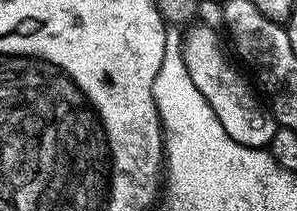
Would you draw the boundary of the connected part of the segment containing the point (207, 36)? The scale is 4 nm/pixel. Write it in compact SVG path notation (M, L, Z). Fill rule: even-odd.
M189 26L188 32L182 35L182 50L186 69L190 73L190 81L198 85L198 93L206 97L210 109L214 109L214 117L222 121L222 129L247 147L267 148L271 144L277 129L277 122L272 118L271 110L260 108L252 87L240 76L240 71L228 60L224 47L220 44L221 32L212 27Z

